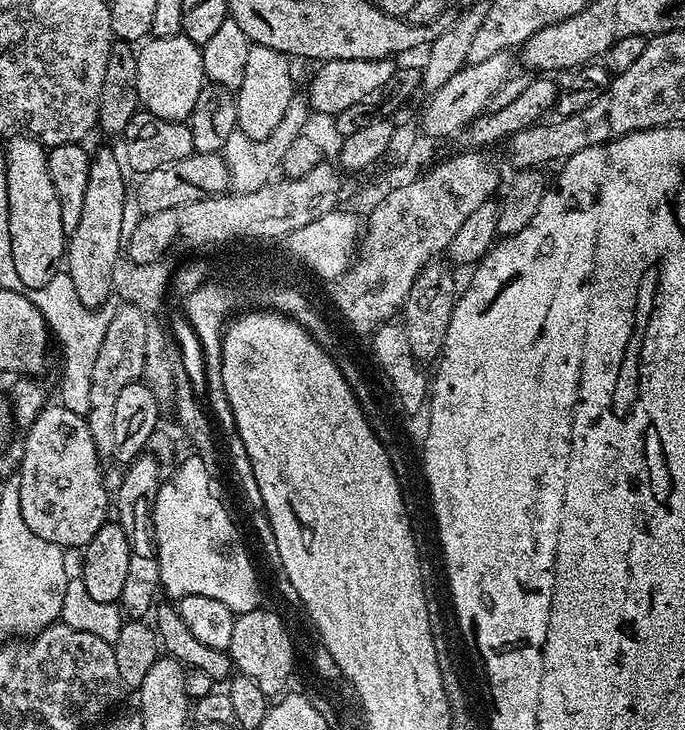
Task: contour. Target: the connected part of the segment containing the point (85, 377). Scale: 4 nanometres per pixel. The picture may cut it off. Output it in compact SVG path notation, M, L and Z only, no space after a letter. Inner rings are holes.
M58 270L45 286L31 289L27 293L34 306L39 308L47 322L51 333L56 336L62 346L64 360L58 392L59 403L68 410L80 415L87 415L90 408L91 374L94 370L95 359L98 358L99 347L106 336L106 327L116 313L117 305L113 301L98 308L88 308L75 291L74 282L66 270Z

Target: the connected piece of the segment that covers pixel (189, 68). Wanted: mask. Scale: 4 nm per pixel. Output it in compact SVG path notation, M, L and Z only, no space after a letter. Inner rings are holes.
M182 34L170 38L152 36L139 45L136 52L138 94L143 111L167 120L187 121L199 92L206 85L201 45Z

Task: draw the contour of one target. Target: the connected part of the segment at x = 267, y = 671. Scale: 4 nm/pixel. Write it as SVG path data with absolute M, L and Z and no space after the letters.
M261 606L236 616L234 634L226 651L239 675L254 678L254 682L258 682L262 689L262 694L276 698L287 689L284 687L287 686L288 679L292 676L292 667L296 664L296 648L292 645L292 636L288 633L283 618L276 612L267 612L266 608Z

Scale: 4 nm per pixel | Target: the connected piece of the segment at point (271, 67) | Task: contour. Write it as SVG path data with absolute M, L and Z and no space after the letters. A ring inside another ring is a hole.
M252 44L247 55L246 70L243 71L242 82L235 89L237 102L236 127L247 139L265 140L274 134L278 122L286 114L290 106L294 89L292 89L293 61L278 50L270 50L270 46Z

